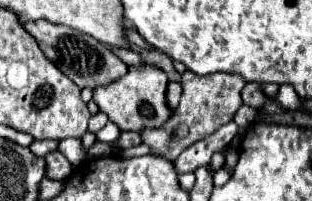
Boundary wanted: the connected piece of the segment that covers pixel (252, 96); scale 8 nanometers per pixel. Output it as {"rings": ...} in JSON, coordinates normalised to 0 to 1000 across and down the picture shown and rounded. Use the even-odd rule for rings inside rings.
{"rings":[[[788,413],[788,433],[776,443],[776,502],[808,542],[833,542],[853,502],[853,473],[833,453],[827,413]]]}

